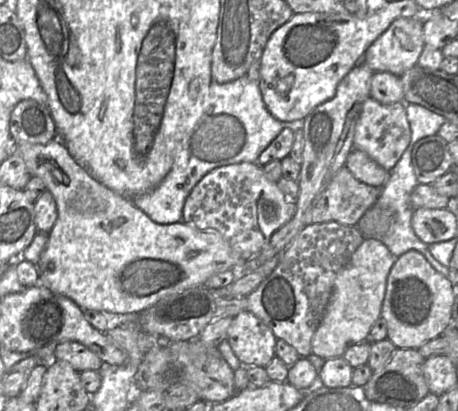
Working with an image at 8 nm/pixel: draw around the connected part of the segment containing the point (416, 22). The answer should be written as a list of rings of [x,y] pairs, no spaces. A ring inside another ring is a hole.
[[[420,17],[398,18],[368,47],[361,62],[374,72],[389,72],[400,77],[418,63],[424,46],[423,19]]]

